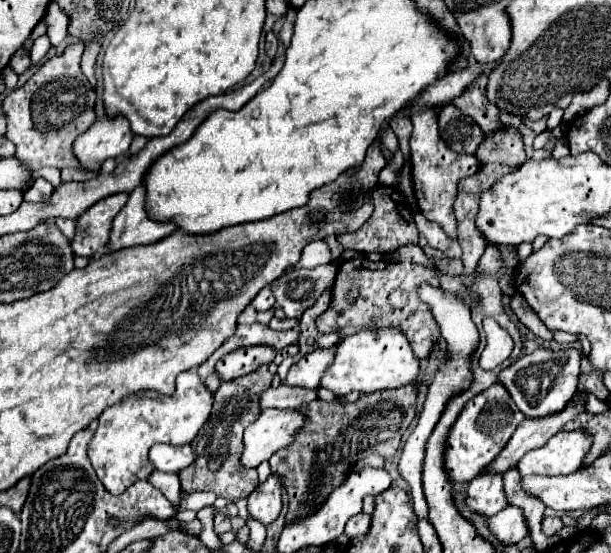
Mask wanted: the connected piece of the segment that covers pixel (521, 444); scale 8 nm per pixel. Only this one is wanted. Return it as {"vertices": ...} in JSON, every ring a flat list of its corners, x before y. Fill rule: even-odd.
{"vertices":[[578,393,566,405,566,411,560,411,558,415,548,415,546,419,524,419,518,425,518,429,514,431,514,435,510,437,510,441,506,443,506,447,482,471,482,475,502,475,508,469,512,469,522,459,522,455,526,455,526,451,546,445,546,441,554,433,558,433,564,423,574,419,578,413,584,413,584,407,582,407,584,405,584,397,586,397,584,393]]}

